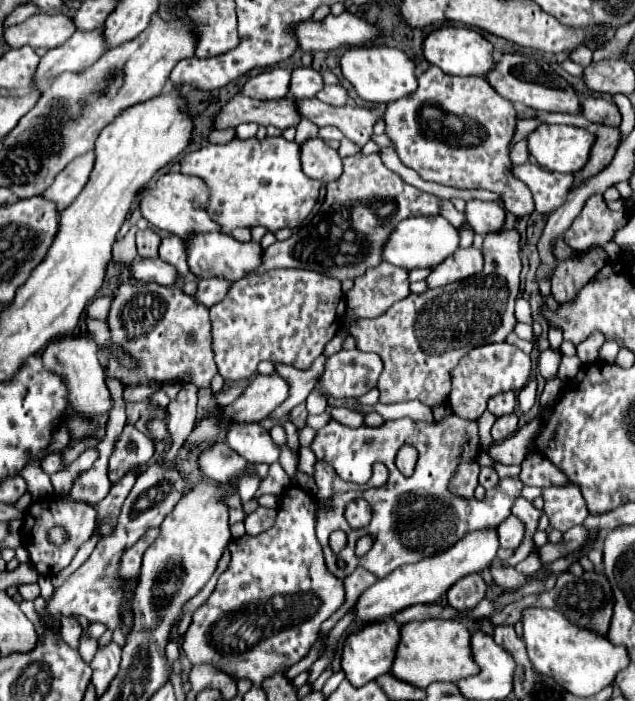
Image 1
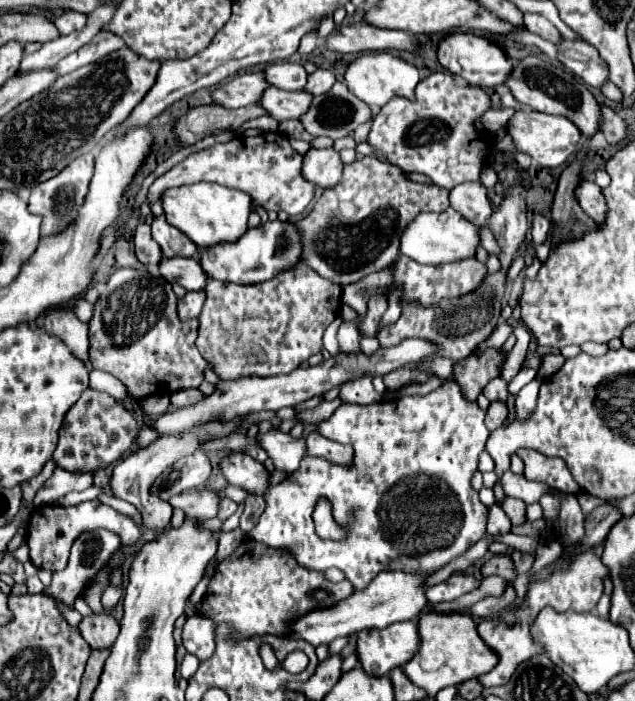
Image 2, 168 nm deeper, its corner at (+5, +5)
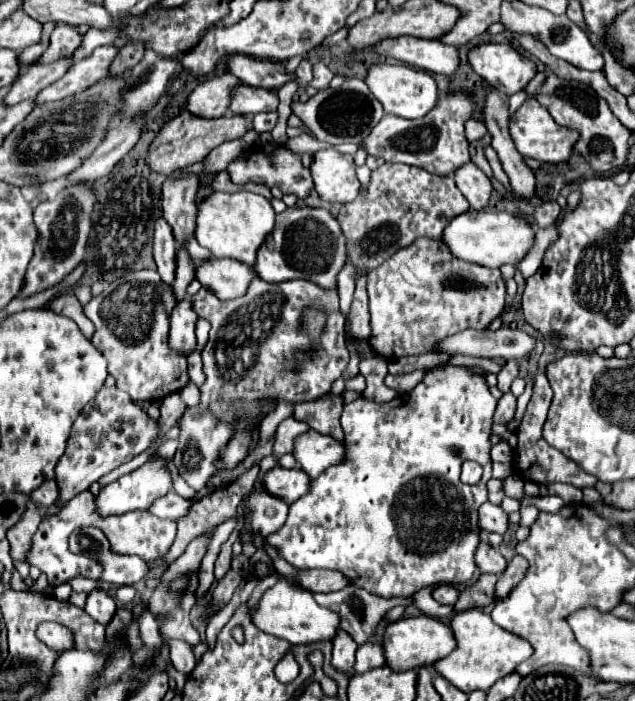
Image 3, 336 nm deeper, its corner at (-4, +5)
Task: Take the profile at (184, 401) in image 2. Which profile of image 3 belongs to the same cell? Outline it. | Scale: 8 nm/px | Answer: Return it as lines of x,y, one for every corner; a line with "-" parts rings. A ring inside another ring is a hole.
180,393
170,395
170,397
166,397
166,399
162,401
162,405
160,405
160,423
162,423
162,433
160,433
160,437
162,437
172,425
176,425
178,417
182,417
182,413
184,413
186,409
188,409
188,407
186,407
184,399
180,397

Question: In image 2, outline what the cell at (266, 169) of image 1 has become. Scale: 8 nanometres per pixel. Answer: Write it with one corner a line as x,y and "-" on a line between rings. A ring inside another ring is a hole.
283,133
237,137
225,145
217,143
201,153
195,153
179,165
175,165
165,175
157,177
155,183
149,187
149,199
151,203
155,203
165,189
171,189
171,185
175,187
191,185
197,181
209,181
249,193
251,199
263,205
267,211
287,211
289,215
299,215
309,205
315,191
315,185
305,181
305,177
301,175
301,161
303,157
297,151
293,151
289,139

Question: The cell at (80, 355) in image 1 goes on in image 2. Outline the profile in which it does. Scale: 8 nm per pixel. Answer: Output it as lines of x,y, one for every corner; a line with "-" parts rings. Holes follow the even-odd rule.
65,307
65,309
51,309
45,317
45,331
51,335
61,337
73,351
77,357
81,357
81,361
85,361
89,365
89,337
87,337
87,323
79,321
77,315
73,313
73,309

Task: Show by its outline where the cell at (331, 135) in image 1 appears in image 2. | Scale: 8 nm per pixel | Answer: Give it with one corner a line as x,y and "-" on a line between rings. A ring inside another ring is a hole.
337,81
329,93
313,97
311,107
299,123
313,137
341,139
351,135
361,123
371,121
369,105
361,103
353,93
349,93
343,81

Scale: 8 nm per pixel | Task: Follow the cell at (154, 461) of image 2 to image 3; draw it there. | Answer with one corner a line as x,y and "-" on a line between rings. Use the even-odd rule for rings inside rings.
158,457
154,461
144,463
142,467
138,467
136,471
122,475
118,481
102,487
100,495
98,495
98,513
102,515
113,515
118,513
126,513
133,510
150,509
152,503
166,495
168,491
172,491
172,471
168,469
168,461

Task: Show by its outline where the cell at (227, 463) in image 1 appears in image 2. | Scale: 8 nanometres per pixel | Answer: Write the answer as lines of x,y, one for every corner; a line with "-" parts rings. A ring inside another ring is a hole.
233,453
227,459
223,459
221,471
229,485
241,487
255,495
263,495
271,487
271,471
267,471
263,463
255,461
247,453

